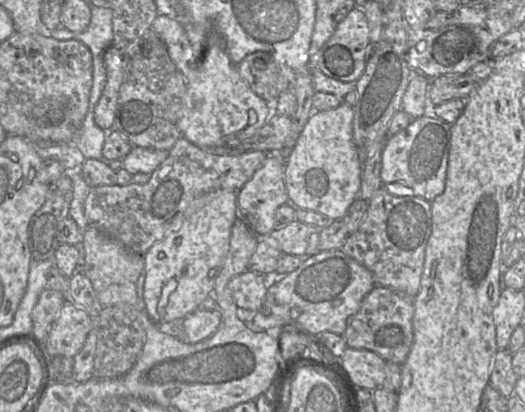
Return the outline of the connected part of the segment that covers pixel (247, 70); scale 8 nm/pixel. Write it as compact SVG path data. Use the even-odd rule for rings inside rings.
M267 52L248 54L236 68L241 78L267 103L274 104L279 96L277 77L279 63Z

